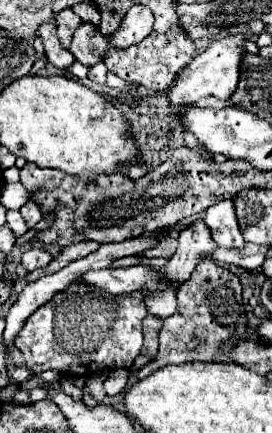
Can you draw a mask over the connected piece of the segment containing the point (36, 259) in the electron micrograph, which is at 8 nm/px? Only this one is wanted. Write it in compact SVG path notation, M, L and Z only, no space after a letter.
M31 248L23 254L21 258L21 266L27 270L27 272L33 272L35 268L41 268L41 266L47 266L49 262L53 260L53 256L41 248Z

